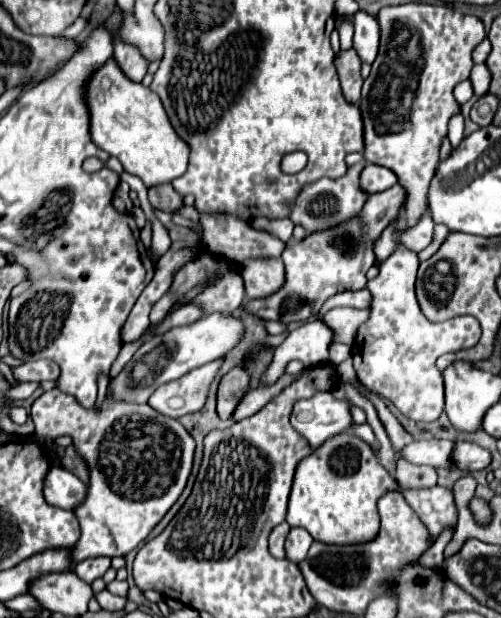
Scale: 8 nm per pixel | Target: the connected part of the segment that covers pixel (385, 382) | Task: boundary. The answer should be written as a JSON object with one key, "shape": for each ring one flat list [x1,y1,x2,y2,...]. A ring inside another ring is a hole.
{"shape":[[398,245,378,269,380,273,368,281,368,291,372,293,370,317,360,325,352,345,358,381,368,391,392,401,408,419,436,421,444,411,444,381,436,359,448,351,474,347,480,339,480,323,468,315,432,323,420,313,414,293,418,257,404,245]]}

